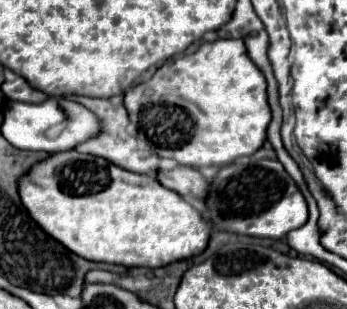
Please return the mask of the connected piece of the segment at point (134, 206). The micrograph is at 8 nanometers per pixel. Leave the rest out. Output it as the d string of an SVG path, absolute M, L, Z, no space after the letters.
M76 150L56 152L48 160L32 166L32 170L20 178L20 198L42 230L74 254L92 262L120 264L126 268L160 268L198 256L208 248L212 230L212 224L204 220L192 204L174 190L164 188L154 174L136 174L104 158L80 154Z

